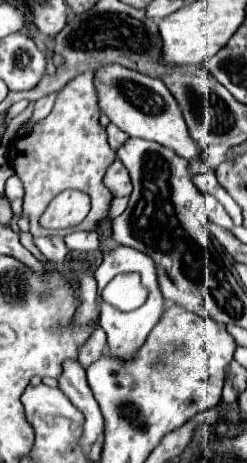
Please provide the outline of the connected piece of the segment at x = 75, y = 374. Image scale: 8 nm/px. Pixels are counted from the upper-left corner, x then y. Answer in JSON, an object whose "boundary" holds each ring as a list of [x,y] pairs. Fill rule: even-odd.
{"boundary":[[[68,359],[62,365],[62,375],[58,377],[58,387],[84,413],[86,423],[84,423],[82,445],[90,447],[96,441],[98,433],[102,431],[104,419],[102,419],[98,403],[96,403],[96,399],[94,399],[94,395],[88,387],[86,373],[84,373],[84,369],[80,367],[80,363],[76,359]]]}

